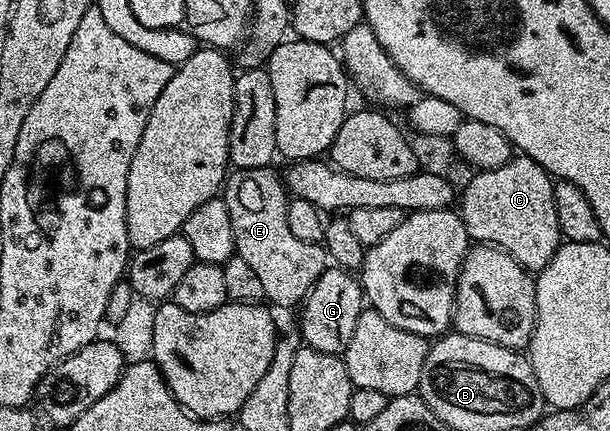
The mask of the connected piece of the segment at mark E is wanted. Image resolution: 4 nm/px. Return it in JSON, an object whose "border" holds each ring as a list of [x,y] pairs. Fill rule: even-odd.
{"border":[[[270,166],[230,171],[225,177],[223,199],[227,211],[231,213],[231,230],[235,230],[235,255],[249,263],[251,271],[260,279],[265,300],[270,305],[278,304],[281,308],[296,309],[309,295],[309,291],[325,269],[330,267],[331,261],[328,251],[320,243],[300,241],[288,228],[288,206],[291,197],[285,187],[282,173],[276,172],[275,169],[276,167]]]}

